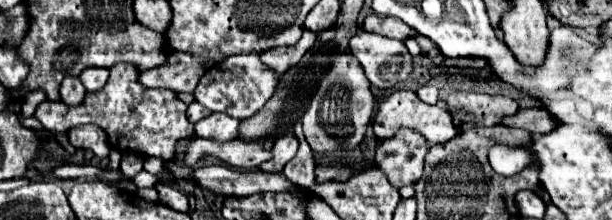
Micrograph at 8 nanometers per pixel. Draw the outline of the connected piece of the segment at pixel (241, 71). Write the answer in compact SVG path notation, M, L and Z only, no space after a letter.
M256 53L234 55L210 67L200 79L194 95L196 95L196 101L208 107L210 111L222 111L242 121L260 111L273 95L279 81L280 75L276 71L270 71L270 67L266 67Z

